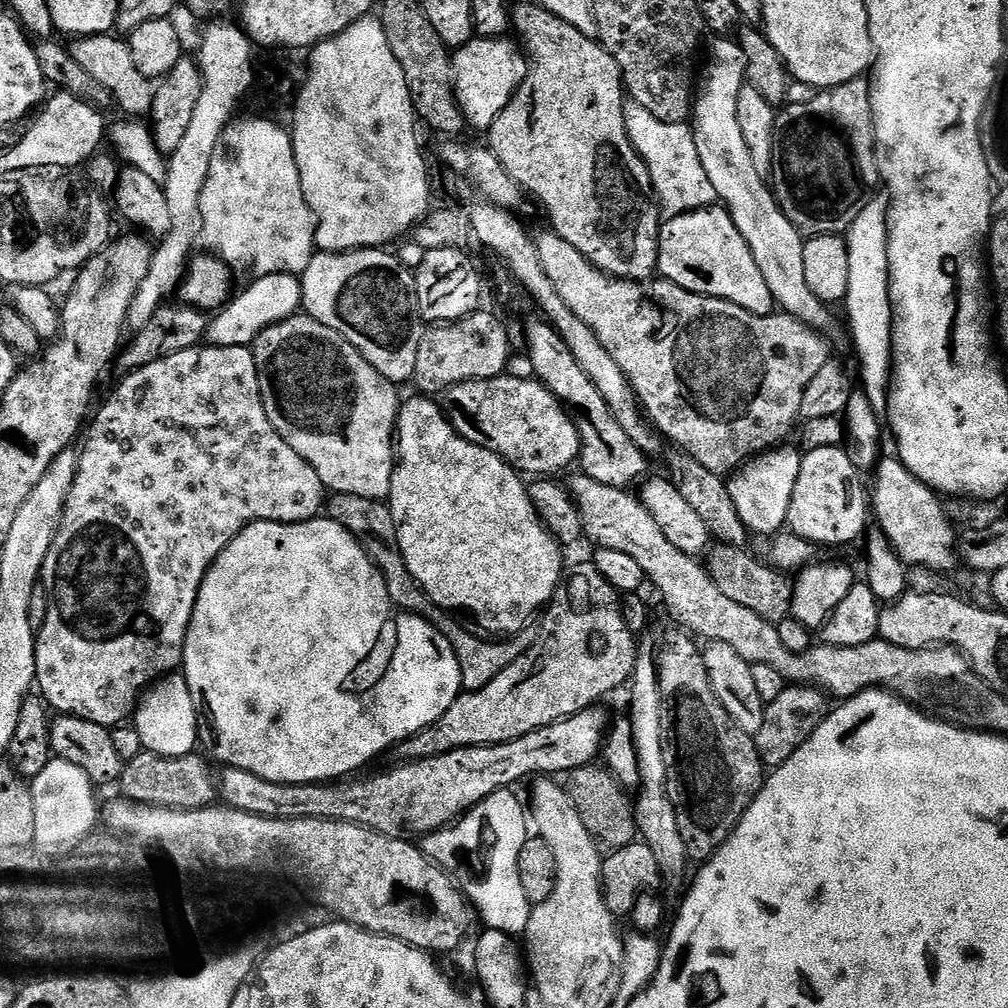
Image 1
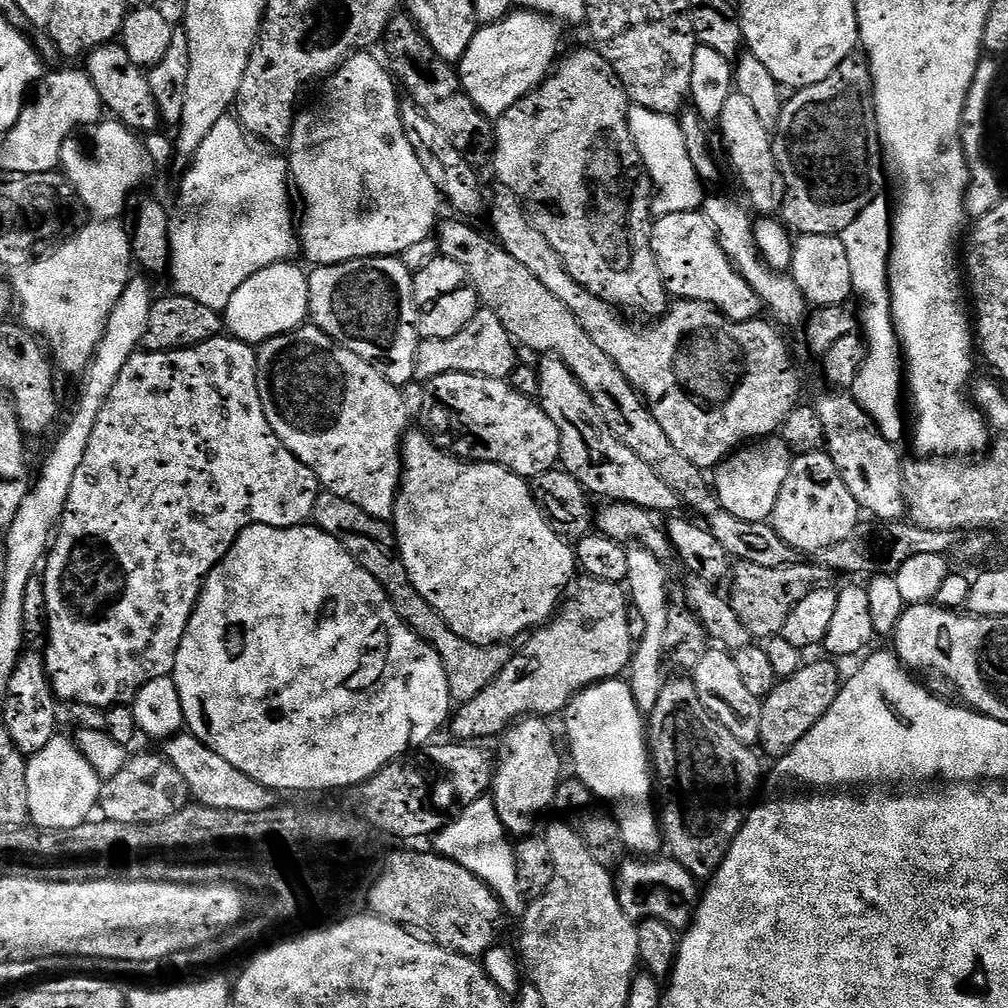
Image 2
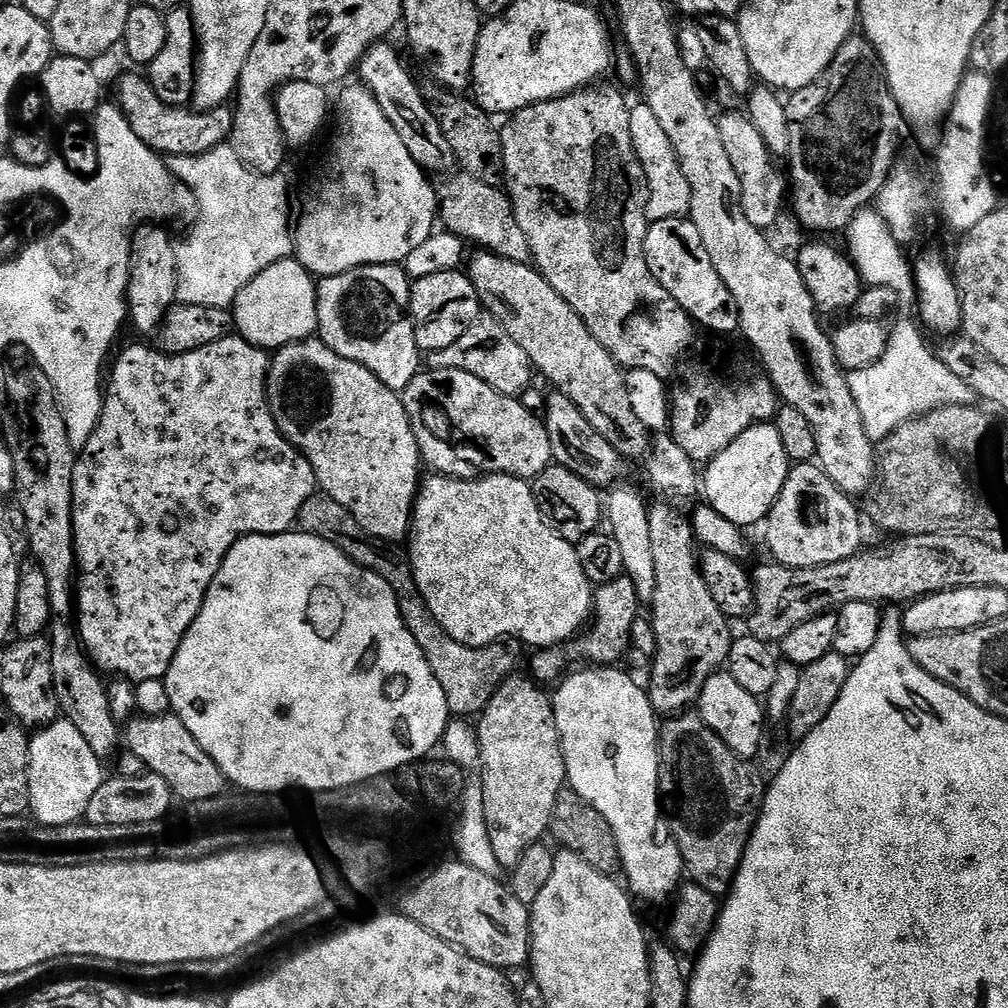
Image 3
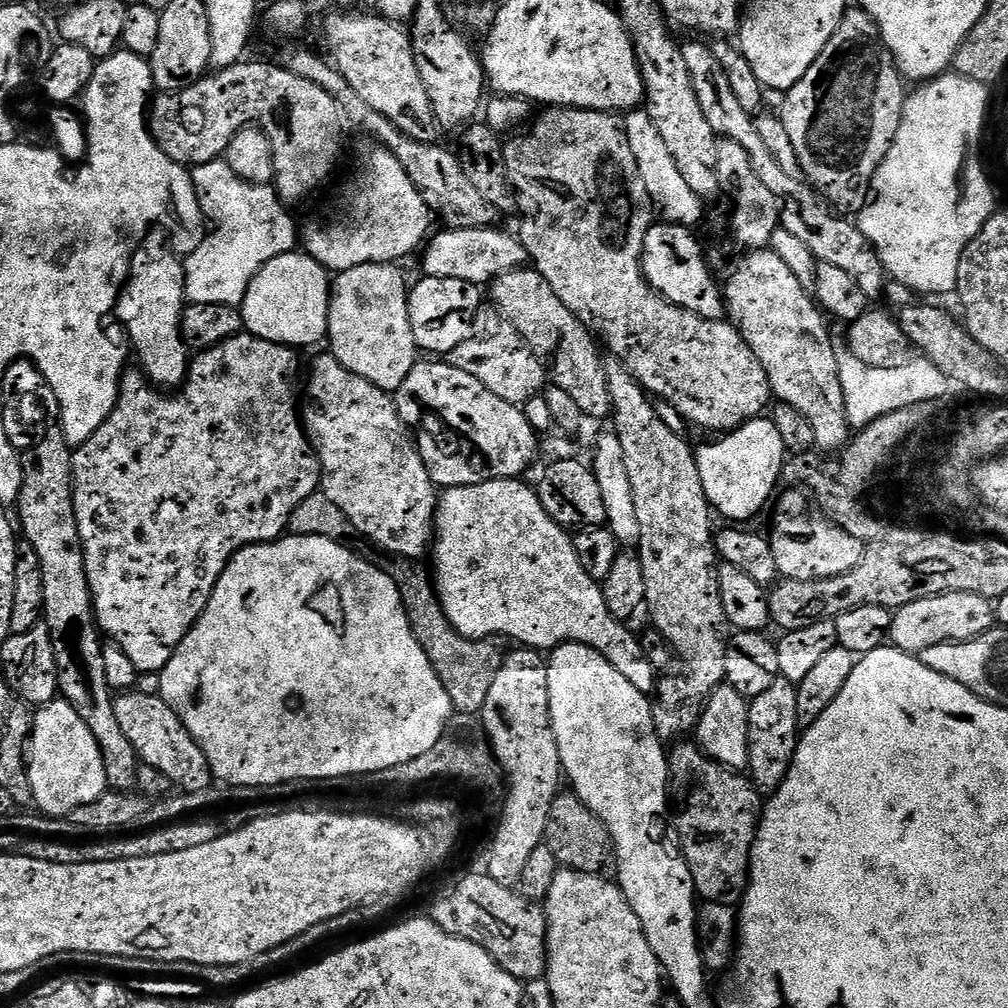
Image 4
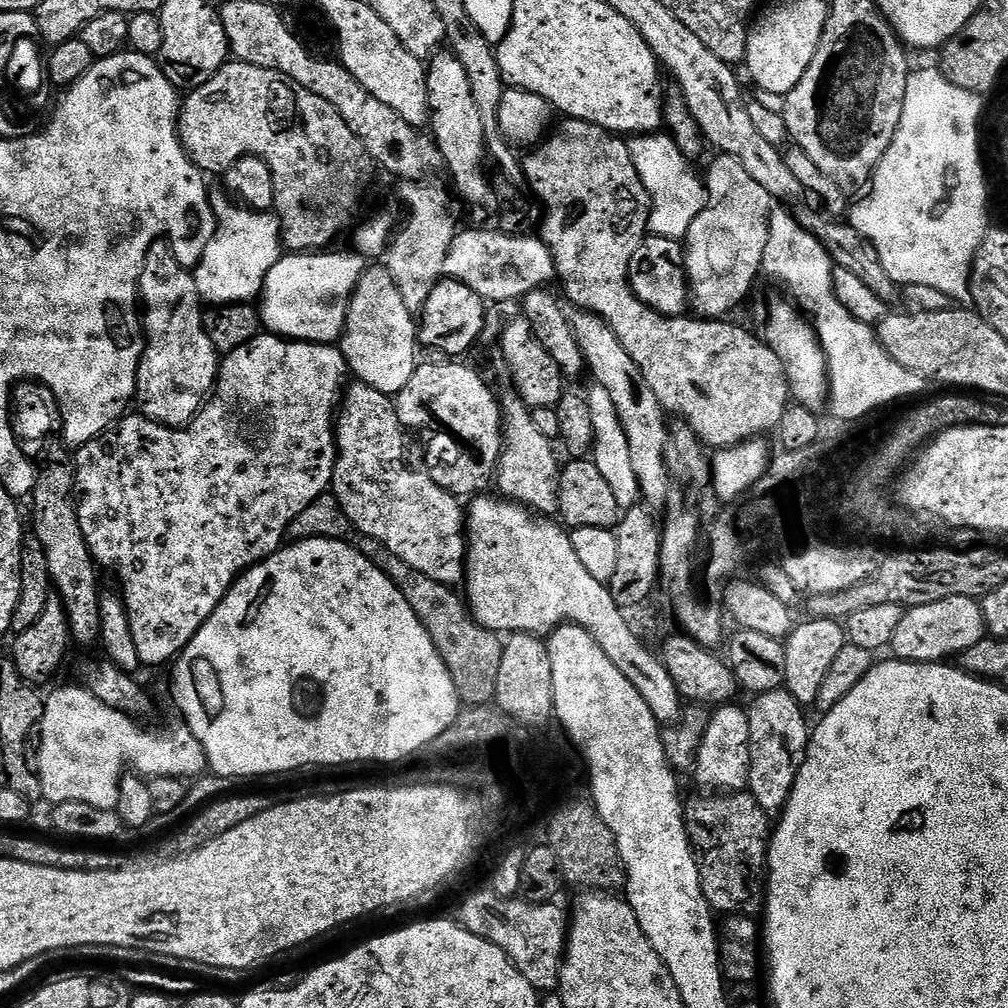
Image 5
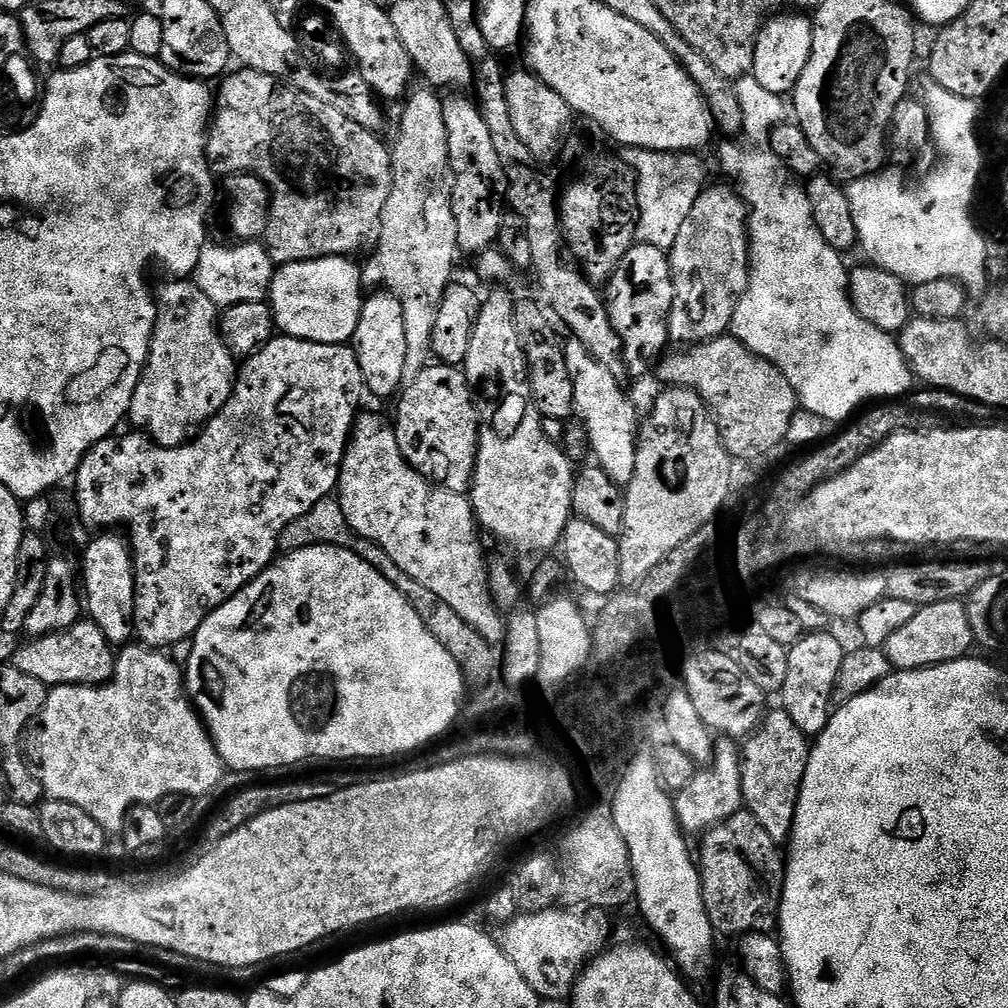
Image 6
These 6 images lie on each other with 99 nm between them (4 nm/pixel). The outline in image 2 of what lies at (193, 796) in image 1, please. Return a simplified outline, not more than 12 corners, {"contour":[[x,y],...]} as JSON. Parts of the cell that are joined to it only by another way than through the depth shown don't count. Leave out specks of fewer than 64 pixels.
{"contour":[[133,755],[101,783],[106,820],[157,824],[188,803],[163,755]]}

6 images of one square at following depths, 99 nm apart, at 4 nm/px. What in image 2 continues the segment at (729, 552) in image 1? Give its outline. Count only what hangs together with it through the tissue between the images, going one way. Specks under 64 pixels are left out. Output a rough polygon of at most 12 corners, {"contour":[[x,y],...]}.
{"contour":[[741,560],[730,603],[753,637],[783,633],[829,569]]}

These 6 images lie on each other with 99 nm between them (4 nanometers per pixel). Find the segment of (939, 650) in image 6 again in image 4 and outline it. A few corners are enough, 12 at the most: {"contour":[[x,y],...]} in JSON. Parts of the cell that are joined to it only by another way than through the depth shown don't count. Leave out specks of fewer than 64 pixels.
{"contour":[[947,592],[892,613],[891,647],[919,654],[990,631],[993,601]]}

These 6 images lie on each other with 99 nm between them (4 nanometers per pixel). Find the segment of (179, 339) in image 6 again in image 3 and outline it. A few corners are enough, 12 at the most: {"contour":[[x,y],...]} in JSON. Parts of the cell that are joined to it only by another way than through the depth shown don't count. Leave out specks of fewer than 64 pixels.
{"contour":[[148,222],[132,233],[126,312],[155,333],[177,303],[176,244]]}

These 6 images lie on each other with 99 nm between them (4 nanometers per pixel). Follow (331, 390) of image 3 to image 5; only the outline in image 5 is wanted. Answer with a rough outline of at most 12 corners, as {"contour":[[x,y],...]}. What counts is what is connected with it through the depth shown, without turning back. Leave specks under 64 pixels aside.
{"contour":[[347,385],[331,495],[426,578],[464,579],[466,512],[404,461],[393,397]]}

